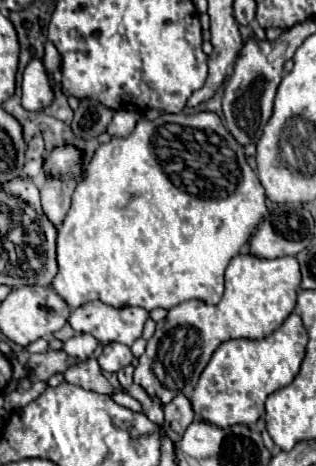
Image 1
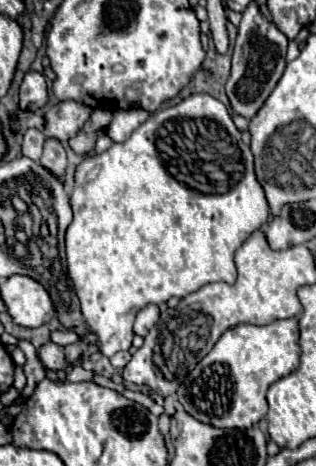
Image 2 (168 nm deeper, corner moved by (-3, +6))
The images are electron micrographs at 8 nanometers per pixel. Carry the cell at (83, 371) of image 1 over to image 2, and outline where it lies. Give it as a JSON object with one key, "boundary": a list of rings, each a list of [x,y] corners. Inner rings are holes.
{"boundary":[[[48,340],[46,344],[42,344],[38,348],[38,358],[40,358],[40,362],[44,362],[44,366],[48,370],[64,370],[68,366],[68,362],[64,358],[64,348],[54,344],[52,340]]]}

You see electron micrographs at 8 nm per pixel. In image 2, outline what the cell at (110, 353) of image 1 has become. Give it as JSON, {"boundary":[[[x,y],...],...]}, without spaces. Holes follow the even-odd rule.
{"boundary":[[[194,94],[182,100],[176,106],[164,108],[156,114],[152,114],[146,122],[138,126],[138,130],[132,132],[132,136],[126,142],[112,144],[104,154],[92,154],[82,160],[82,164],[76,168],[76,186],[70,196],[70,204],[74,210],[74,220],[66,230],[66,258],[68,258],[68,274],[74,282],[76,294],[82,304],[82,314],[90,326],[90,330],[98,336],[100,352],[104,356],[114,356],[118,350],[128,350],[132,346],[132,324],[136,318],[136,312],[146,304],[160,304],[166,302],[172,296],[184,298],[190,292],[196,292],[204,284],[210,282],[228,282],[232,284],[236,280],[236,266],[234,266],[234,252],[244,244],[244,240],[258,230],[262,224],[268,222],[270,208],[264,196],[262,186],[256,180],[254,174],[254,158],[250,148],[240,140],[240,132],[234,126],[226,106],[208,96],[208,94]]]}

